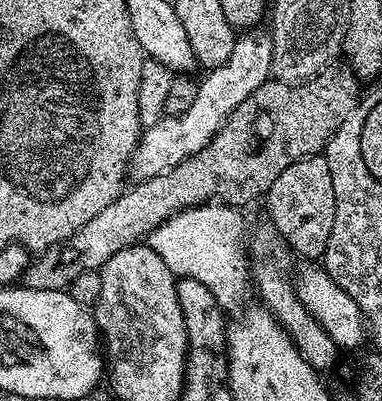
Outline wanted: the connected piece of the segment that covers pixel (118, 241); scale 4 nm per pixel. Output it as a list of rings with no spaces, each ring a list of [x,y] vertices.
[[[331,64],[313,78],[297,84],[273,80],[260,84],[260,88],[256,88],[256,92],[252,92],[252,96],[248,96],[244,104],[240,104],[228,115],[216,136],[212,136],[209,144],[200,148],[196,156],[188,156],[188,160],[176,164],[176,168],[172,168],[166,174],[135,181],[131,190],[130,187],[123,189],[122,194],[116,200],[112,200],[108,208],[96,212],[96,216],[92,216],[92,220],[88,220],[84,228],[41,251],[23,272],[21,285],[27,290],[66,290],[72,284],[72,280],[80,276],[80,272],[101,271],[102,265],[113,254],[141,243],[157,226],[189,206],[217,200],[227,206],[246,208],[249,202],[254,202],[257,198],[259,201],[268,192],[268,188],[272,188],[272,180],[276,180],[276,176],[280,176],[280,172],[284,172],[288,164],[296,164],[296,160],[304,160],[308,156],[325,151],[330,137],[358,107],[358,86],[360,80],[345,64]]]

